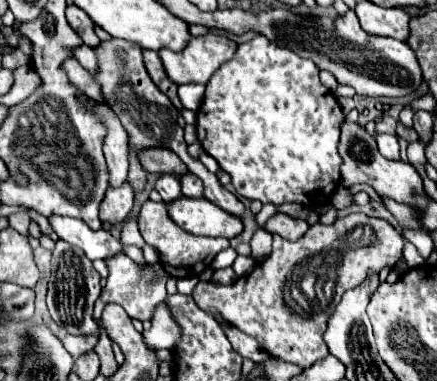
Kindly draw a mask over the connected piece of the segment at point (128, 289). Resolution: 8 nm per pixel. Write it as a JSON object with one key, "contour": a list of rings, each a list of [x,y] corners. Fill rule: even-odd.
{"contour":[[[124,251],[116,253],[116,257],[108,257],[104,259],[104,263],[108,265],[108,279],[106,285],[102,289],[102,295],[98,297],[96,305],[94,305],[94,319],[98,321],[102,315],[102,309],[108,303],[118,303],[120,307],[124,307],[124,311],[140,321],[150,319],[152,309],[166,299],[166,281],[168,281],[168,273],[164,273],[164,267],[160,267],[158,263],[146,263],[146,265],[138,265],[136,261],[132,261]]]}

